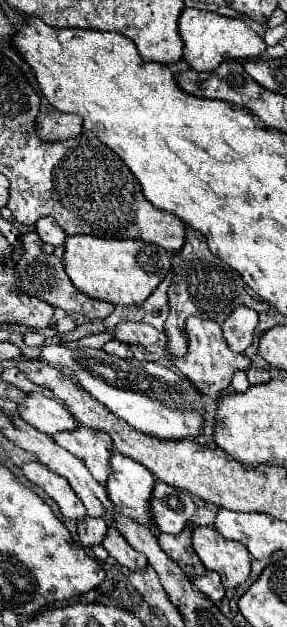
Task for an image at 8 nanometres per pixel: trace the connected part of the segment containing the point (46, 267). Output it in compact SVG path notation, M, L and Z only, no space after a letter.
M26 233L22 235L22 245L24 245L24 255L18 261L18 271L20 271L20 285L28 291L34 293L36 297L42 297L44 301L48 301L50 305L54 305L56 309L64 309L68 313L74 313L78 317L86 317L86 319L106 319L112 311L114 305L106 303L106 301L98 301L98 299L90 299L86 295L82 295L70 281L70 277L64 271L64 263L62 259L54 257L54 255L46 255L40 251L40 237L38 233Z

